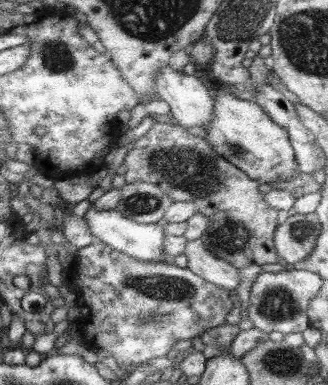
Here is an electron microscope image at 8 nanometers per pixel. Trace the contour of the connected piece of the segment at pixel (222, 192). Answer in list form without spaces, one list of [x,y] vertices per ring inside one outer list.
[[[154,122],[147,133],[132,143],[124,157],[123,164],[126,168],[123,176],[126,184],[142,181],[142,183],[158,185],[160,191],[164,191],[173,202],[192,201],[196,205],[196,213],[208,217],[211,221],[208,229],[205,229],[205,232],[198,238],[203,241],[203,246],[210,253],[222,261],[226,261],[236,270],[249,265],[262,266],[277,263],[278,256],[273,244],[274,230],[278,225],[277,210],[264,203],[263,194],[258,191],[258,182],[218,156],[214,149],[210,148],[200,137],[190,135],[186,129],[178,125]]]

